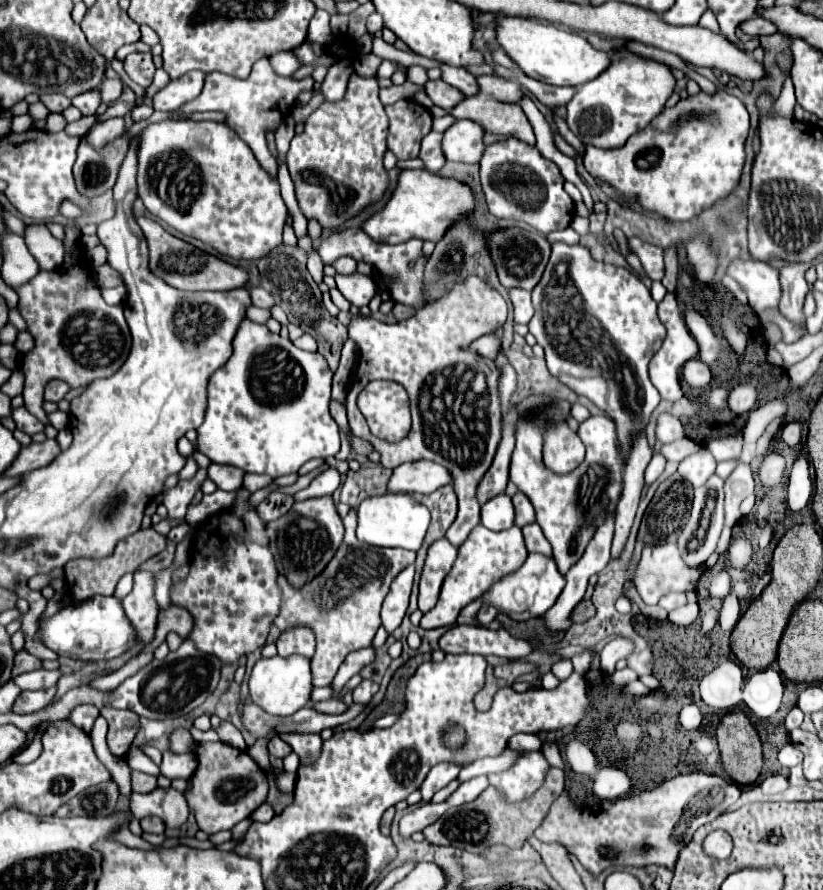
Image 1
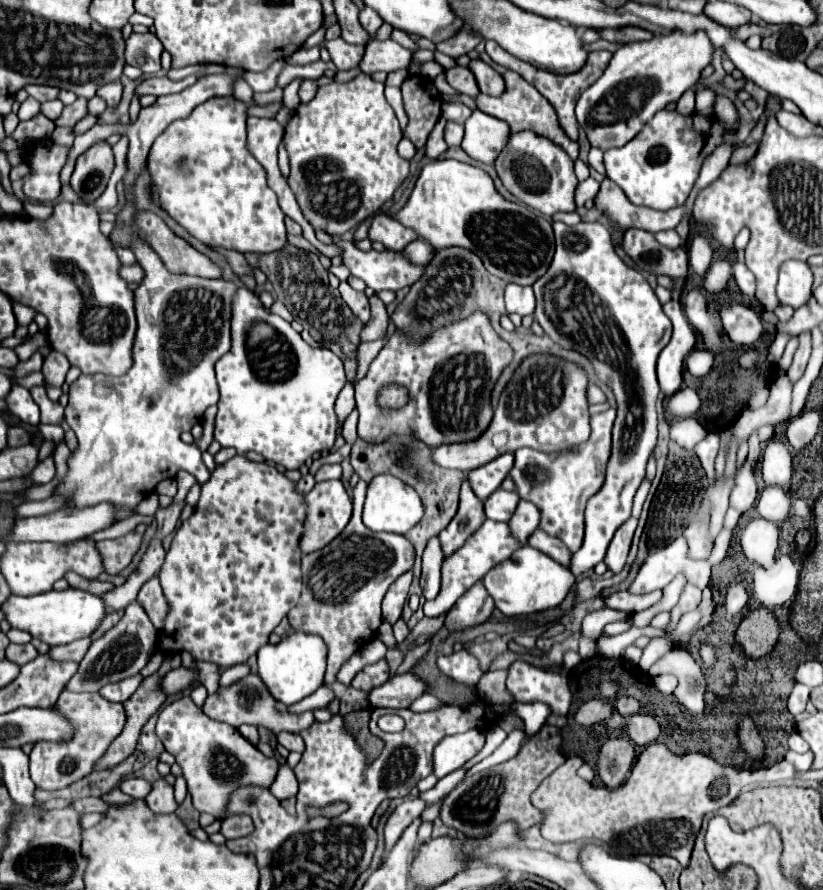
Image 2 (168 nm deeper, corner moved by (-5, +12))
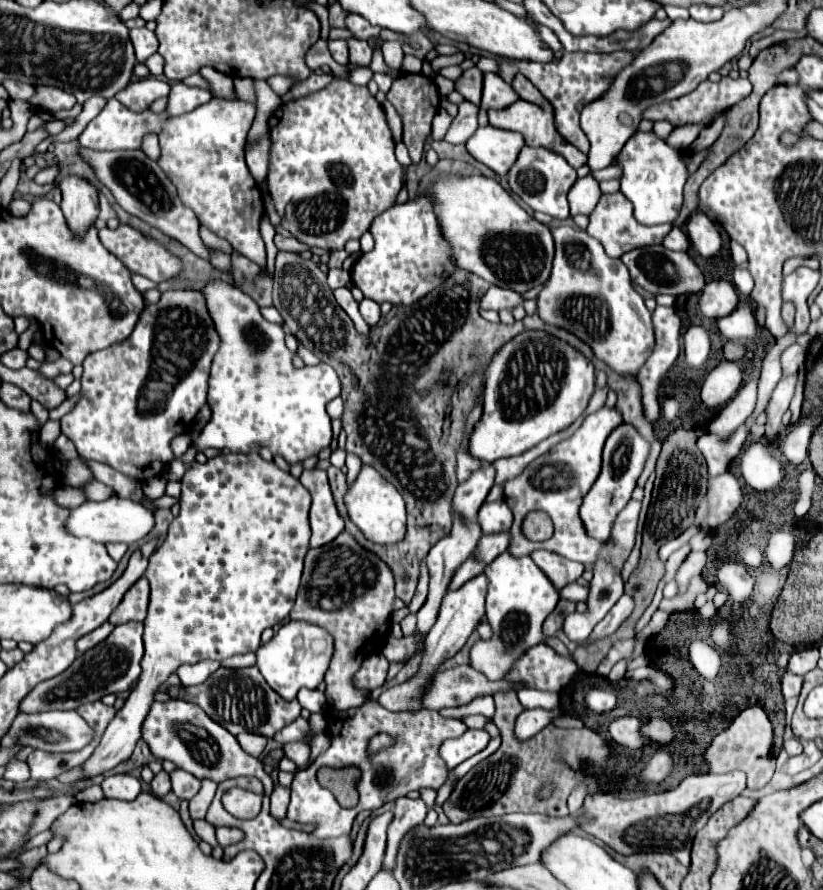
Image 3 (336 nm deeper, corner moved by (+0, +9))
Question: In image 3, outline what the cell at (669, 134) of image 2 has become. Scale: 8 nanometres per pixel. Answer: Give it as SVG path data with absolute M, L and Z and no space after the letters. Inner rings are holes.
M637 131L617 155L615 165L621 169L621 193L633 203L635 219L639 223L659 225L675 221L683 203L683 185L689 179L683 151L673 149L653 131Z

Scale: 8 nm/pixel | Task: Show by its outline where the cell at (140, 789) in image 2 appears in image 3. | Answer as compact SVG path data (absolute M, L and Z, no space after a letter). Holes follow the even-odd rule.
M111 775L101 783L105 797L133 801L141 793L141 781L133 775Z

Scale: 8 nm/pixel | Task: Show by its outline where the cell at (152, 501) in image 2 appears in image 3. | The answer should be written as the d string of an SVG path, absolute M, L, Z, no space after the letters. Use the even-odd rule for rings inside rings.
M117 495L109 497L107 501L93 503L85 501L83 505L71 509L69 519L65 521L65 529L75 537L91 537L97 543L111 543L111 541L123 541L127 545L143 539L153 527L153 513L147 511L141 503L131 499L121 499Z

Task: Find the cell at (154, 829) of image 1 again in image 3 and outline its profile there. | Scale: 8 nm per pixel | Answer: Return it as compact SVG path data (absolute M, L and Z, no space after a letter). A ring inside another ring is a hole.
M165 771L157 773L155 779L151 781L151 789L153 789L153 795L155 797L165 797L169 791L171 791L171 781L169 781L169 775Z

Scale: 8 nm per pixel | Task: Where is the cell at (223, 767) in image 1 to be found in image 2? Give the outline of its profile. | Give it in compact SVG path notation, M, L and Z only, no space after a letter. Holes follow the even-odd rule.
M188 696L170 702L158 714L156 734L162 740L166 752L170 752L176 758L176 764L182 768L192 804L198 812L220 816L232 790L244 784L268 788L278 774L280 764L276 758L266 758L236 728L204 716L202 708L198 708Z

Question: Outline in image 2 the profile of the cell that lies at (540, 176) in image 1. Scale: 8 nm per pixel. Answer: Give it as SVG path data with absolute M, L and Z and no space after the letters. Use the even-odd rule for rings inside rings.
M518 132L512 134L504 152L496 160L496 172L504 186L526 206L552 216L556 212L574 212L574 190L578 186L578 178L574 174L574 162L570 156L544 136L536 136L534 132Z

